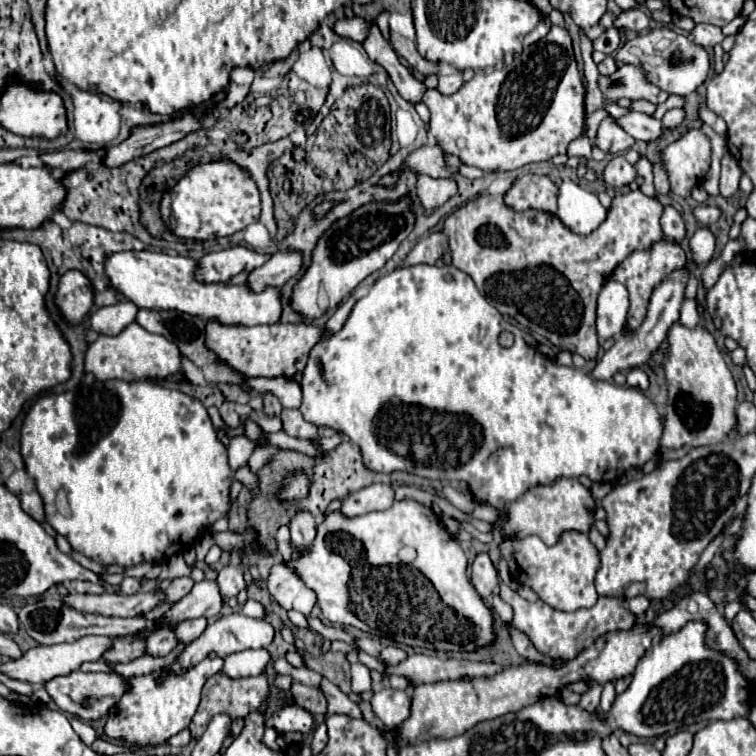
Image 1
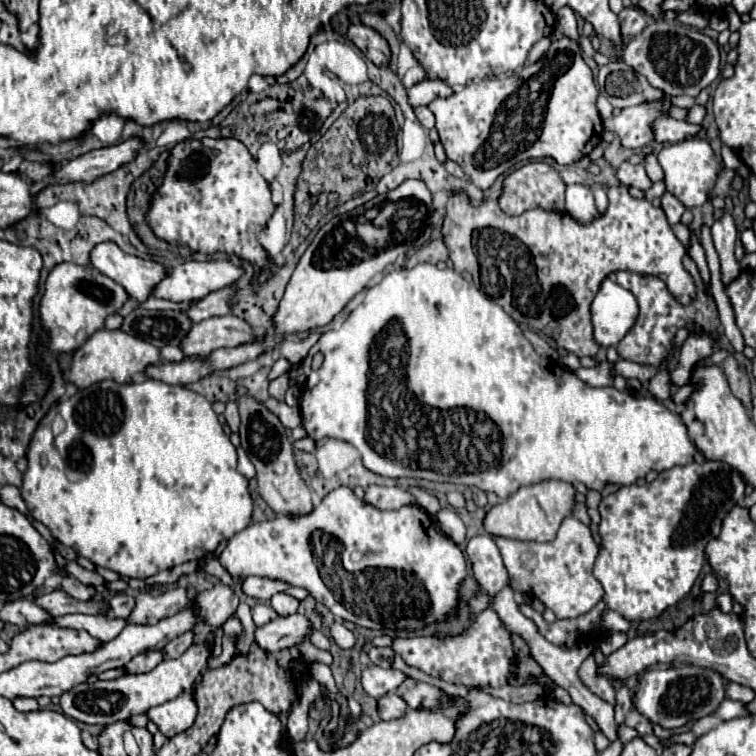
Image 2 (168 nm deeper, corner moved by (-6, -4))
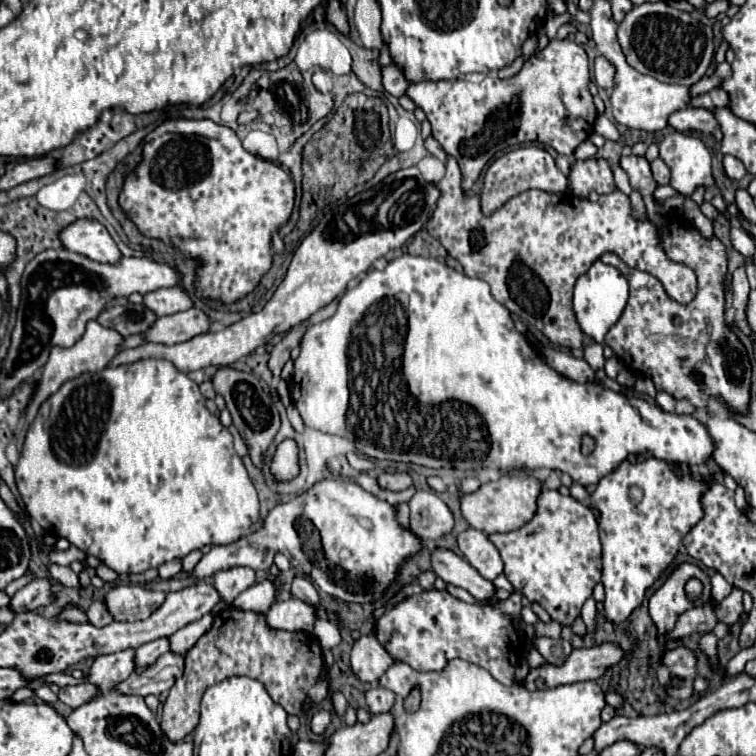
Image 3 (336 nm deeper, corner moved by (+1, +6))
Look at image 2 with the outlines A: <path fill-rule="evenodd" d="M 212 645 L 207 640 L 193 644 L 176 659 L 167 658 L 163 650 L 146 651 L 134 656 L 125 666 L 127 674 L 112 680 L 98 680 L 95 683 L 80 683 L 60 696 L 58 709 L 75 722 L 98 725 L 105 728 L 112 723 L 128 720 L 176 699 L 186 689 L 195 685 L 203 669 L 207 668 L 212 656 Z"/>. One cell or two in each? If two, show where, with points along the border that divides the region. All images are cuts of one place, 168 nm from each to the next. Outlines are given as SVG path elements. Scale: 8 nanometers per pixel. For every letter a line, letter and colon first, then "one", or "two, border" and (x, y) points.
A: two, border (166, 658), (149, 671), (127, 674)

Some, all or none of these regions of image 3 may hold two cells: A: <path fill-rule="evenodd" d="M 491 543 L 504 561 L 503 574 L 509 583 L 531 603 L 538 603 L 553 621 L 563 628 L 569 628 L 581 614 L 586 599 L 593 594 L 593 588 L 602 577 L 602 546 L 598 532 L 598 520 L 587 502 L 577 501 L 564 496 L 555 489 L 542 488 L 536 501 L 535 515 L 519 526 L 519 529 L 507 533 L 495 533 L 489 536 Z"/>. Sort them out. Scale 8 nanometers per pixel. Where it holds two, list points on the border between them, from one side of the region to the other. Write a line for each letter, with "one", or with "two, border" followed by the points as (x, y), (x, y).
A: one

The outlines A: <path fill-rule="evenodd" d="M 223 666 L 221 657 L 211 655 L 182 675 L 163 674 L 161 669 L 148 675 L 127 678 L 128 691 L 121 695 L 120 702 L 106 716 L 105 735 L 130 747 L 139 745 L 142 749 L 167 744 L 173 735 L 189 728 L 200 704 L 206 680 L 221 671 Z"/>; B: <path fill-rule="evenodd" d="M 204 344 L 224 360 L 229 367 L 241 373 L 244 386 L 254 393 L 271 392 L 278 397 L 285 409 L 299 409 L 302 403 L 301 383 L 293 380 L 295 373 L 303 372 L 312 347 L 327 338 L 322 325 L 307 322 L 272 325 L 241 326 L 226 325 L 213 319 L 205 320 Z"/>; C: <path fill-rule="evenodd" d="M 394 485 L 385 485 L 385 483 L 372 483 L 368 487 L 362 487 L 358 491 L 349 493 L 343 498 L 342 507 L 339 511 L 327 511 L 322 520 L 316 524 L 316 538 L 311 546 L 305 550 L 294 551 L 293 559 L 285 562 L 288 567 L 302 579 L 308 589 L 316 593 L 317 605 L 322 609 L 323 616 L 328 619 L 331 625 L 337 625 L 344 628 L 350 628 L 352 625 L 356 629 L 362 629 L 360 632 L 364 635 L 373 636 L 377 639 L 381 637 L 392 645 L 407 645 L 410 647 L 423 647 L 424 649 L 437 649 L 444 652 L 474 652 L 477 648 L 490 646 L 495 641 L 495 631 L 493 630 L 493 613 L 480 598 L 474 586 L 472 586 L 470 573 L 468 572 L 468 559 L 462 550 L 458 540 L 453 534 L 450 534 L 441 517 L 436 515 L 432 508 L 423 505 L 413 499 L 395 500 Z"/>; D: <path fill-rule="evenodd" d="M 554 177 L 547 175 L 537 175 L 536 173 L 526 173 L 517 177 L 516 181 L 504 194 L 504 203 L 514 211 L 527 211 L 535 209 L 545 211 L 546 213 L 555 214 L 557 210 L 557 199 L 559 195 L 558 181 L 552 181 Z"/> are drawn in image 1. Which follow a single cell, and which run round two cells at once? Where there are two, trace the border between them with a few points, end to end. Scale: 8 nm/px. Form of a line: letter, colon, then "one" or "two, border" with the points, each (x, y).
A: one
B: two, border (241, 374), (264, 376), (267, 378), (282, 376), (292, 379)
C: two, border (394, 499), (388, 508), (371, 510), (356, 516), (347, 516), (340, 510)
D: one

